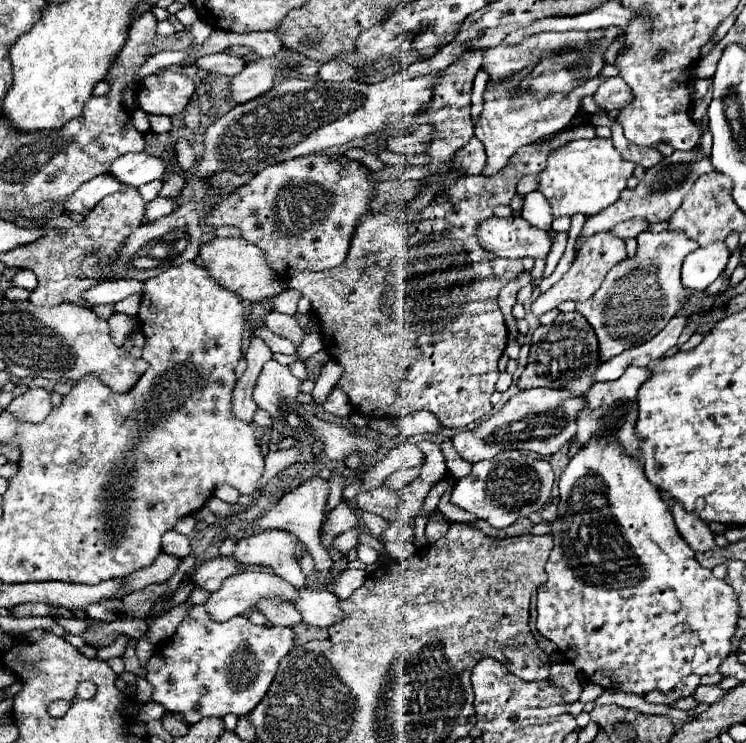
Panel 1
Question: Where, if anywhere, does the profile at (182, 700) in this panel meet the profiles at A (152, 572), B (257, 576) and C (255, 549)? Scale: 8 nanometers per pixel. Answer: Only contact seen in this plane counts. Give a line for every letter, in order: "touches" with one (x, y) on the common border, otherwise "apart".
A: apart
B: touches (220, 621)
C: apart

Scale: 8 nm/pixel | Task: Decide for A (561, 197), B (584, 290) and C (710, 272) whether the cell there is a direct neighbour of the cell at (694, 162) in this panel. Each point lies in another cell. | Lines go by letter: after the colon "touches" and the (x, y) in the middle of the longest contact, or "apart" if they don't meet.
A: touches (610, 204)
B: touches (595, 234)
C: apart

